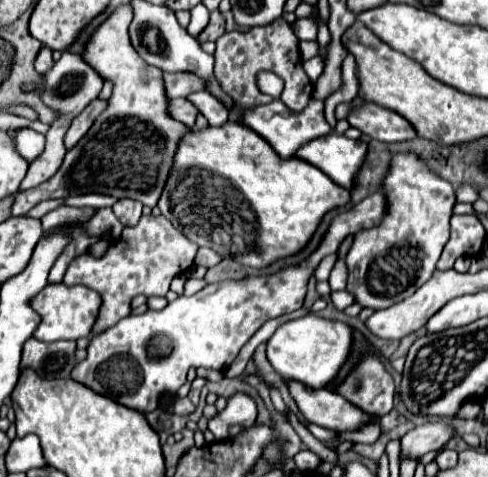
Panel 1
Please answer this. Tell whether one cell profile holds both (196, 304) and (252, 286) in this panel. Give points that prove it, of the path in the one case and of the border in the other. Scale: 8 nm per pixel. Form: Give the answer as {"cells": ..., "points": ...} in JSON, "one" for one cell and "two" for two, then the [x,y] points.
{"cells":"one","points":[[224,302]]}

